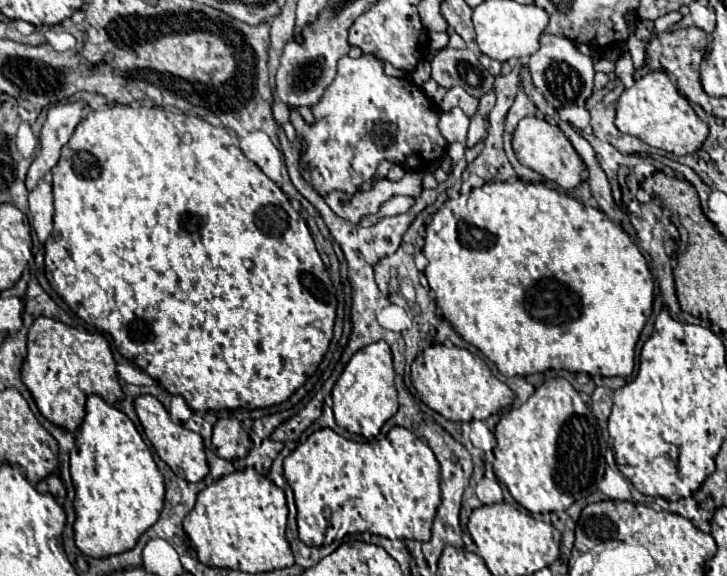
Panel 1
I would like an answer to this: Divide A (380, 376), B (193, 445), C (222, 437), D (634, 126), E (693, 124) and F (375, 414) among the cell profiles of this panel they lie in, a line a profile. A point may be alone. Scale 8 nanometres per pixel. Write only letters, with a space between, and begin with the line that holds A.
A F
B
C
D E

